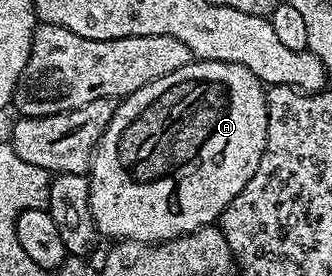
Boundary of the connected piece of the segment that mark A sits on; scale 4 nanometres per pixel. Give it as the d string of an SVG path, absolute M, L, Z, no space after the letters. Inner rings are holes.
M192 60L191 64L181 67L177 71L173 71L173 75L165 75L161 79L153 79L153 83L149 83L145 87L141 87L137 91L133 91L129 96L122 98L116 104L113 119L109 119L109 123L105 127L105 131L101 135L101 139L95 148L95 154L91 157L91 167L87 183L89 185L89 207L91 214L95 220L95 227L99 230L104 238L115 237L119 243L138 243L141 245L158 245L160 241L172 241L178 237L184 237L187 233L195 233L199 229L204 229L206 225L215 225L220 220L225 211L225 207L229 207L229 203L233 203L233 199L237 199L237 195L241 195L241 191L245 187L245 183L249 183L249 179L253 179L253 171L257 171L257 163L261 163L261 155L265 151L265 143L267 142L267 89L263 82L257 79L257 75L253 75L253 71L249 71L249 67L241 67L237 63L225 63L224 61L200 61Z

